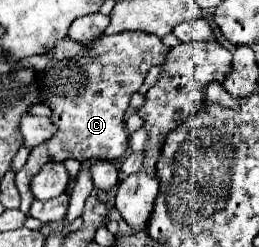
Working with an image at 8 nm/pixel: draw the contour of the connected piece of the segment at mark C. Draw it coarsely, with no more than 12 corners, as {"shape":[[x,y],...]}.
{"shape":[[126,31],[60,39],[20,61],[56,133],[16,173],[22,211],[44,163],[116,161],[126,109],[170,49]]}

